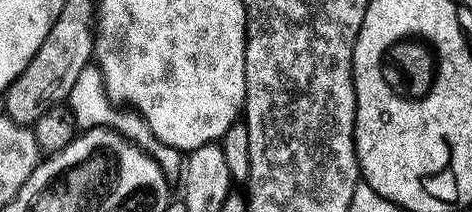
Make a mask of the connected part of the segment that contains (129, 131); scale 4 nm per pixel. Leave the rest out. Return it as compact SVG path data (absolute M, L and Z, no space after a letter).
M100 71L76 73L77 85L71 91L71 96L67 105L73 111L74 118L77 120L78 129L93 132L97 128L112 128L113 131L121 133L131 144L138 145L149 157L158 164L165 175L170 178L180 177L186 167L186 157L178 148L167 146L155 138L151 126L140 116L138 112L132 110L119 110L118 105L109 96L109 91L105 88L105 79L102 78Z

